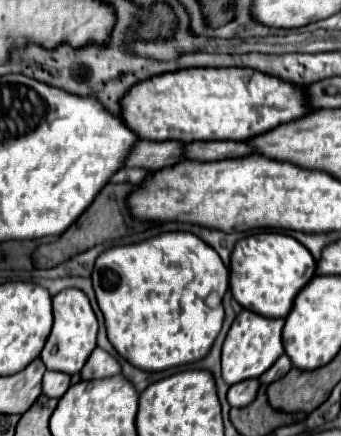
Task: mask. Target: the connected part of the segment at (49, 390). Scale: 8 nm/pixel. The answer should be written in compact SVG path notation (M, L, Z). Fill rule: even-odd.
M45 371L43 375L43 393L47 397L63 397L65 391L71 385L71 377L67 373L59 373L59 371Z

